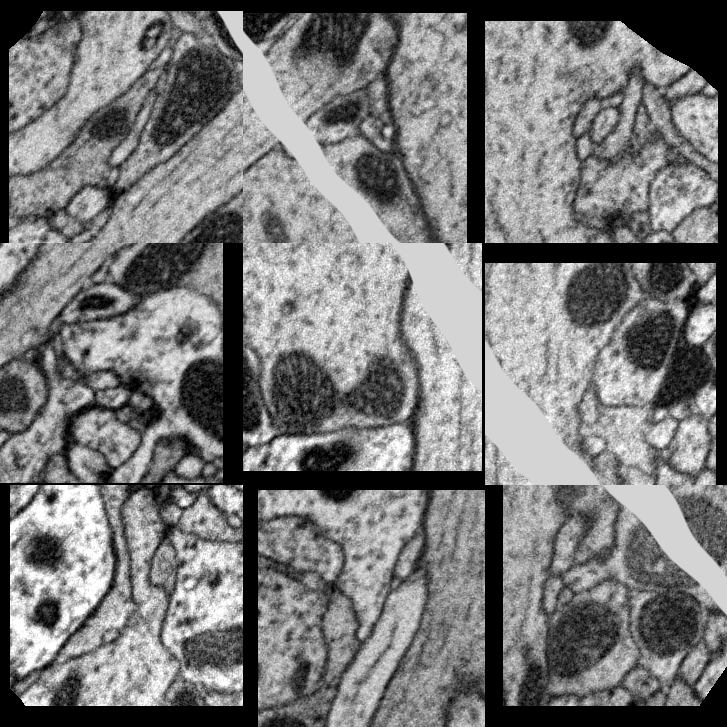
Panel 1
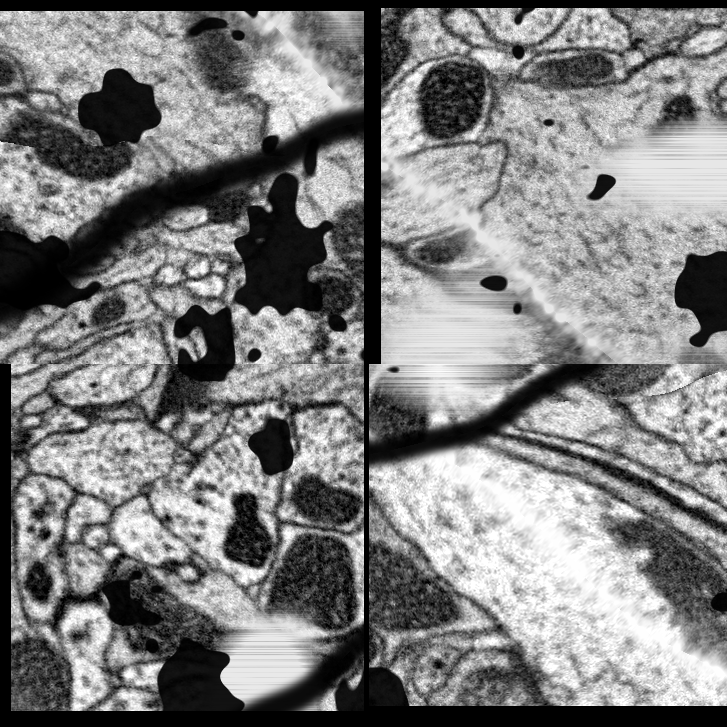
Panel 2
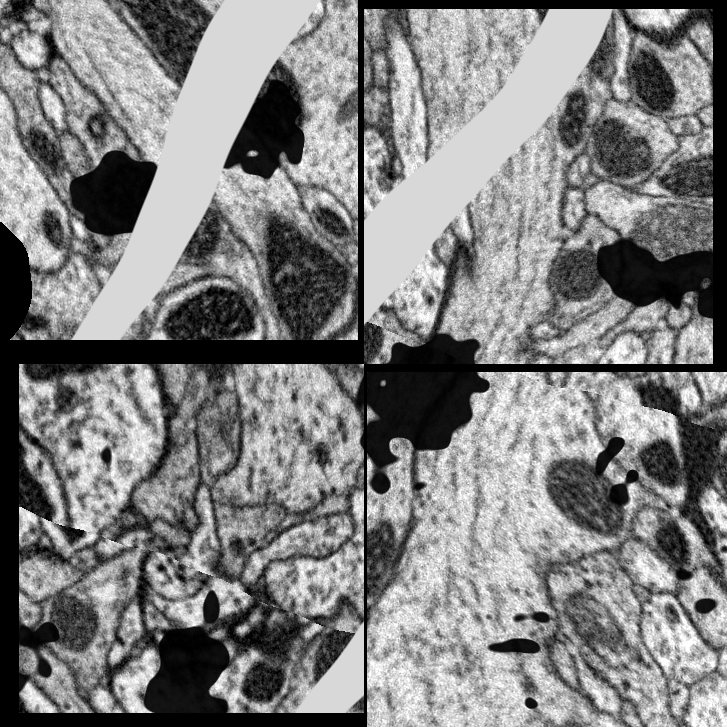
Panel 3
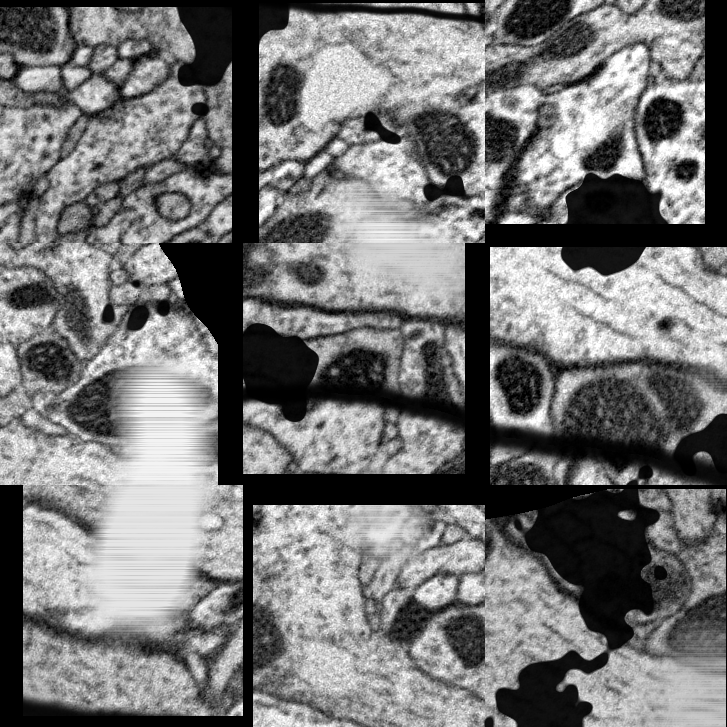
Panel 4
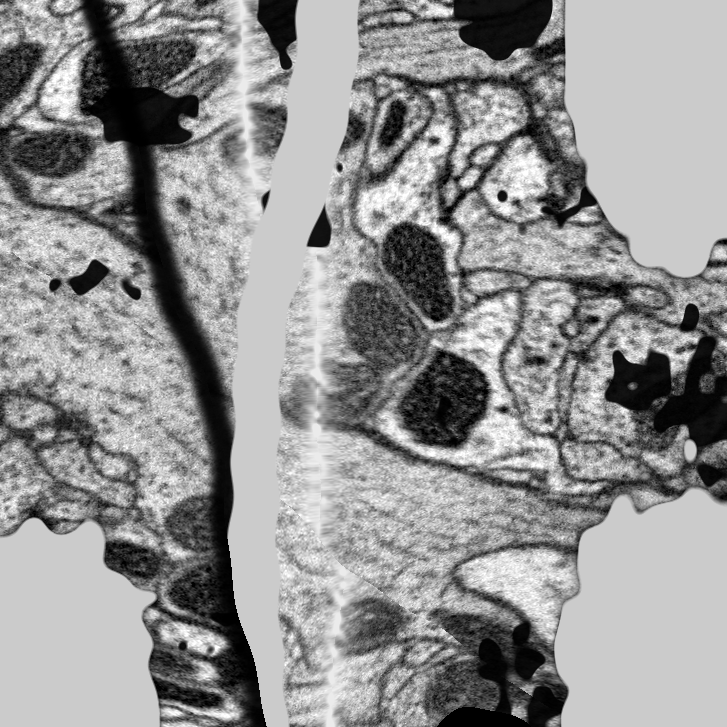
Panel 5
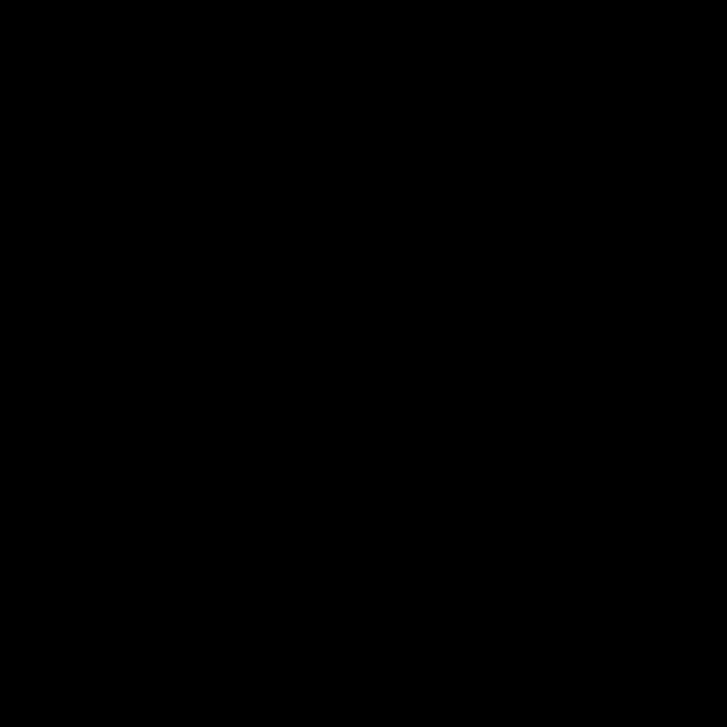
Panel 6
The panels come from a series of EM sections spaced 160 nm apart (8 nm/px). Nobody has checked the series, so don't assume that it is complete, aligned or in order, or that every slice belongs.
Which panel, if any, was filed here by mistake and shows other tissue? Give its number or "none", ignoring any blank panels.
none

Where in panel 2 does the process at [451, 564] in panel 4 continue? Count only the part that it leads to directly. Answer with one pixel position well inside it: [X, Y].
[216, 238]

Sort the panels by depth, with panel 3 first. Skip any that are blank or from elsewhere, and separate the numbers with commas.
3, 1, 5, 2, 4

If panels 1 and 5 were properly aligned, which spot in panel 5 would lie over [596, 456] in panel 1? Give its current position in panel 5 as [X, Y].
[316, 651]

